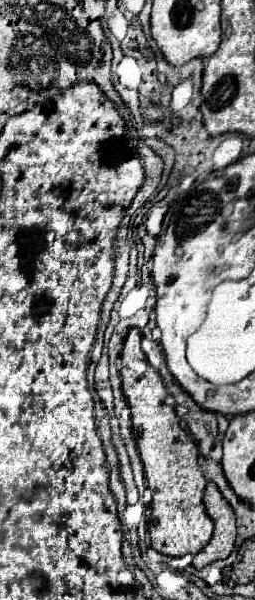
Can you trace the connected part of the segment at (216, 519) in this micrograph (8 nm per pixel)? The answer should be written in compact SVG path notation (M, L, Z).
M209 482L203 494L203 504L209 514L209 518L215 524L213 538L209 544L193 558L195 570L203 570L205 566L213 564L215 560L223 560L231 554L235 546L235 514L229 506L229 502L221 496L215 482Z

